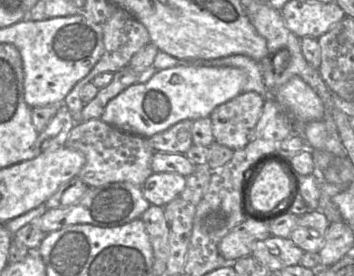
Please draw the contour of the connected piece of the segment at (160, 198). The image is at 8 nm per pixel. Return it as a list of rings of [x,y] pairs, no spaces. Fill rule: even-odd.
[[[152,173],[141,186],[143,196],[151,205],[164,207],[185,188],[186,177],[178,173]]]

